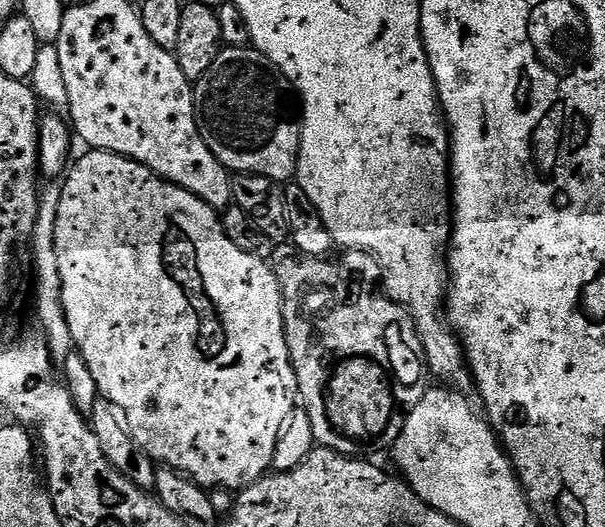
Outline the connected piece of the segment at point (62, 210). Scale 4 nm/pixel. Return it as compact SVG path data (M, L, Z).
M88 150L86 154L81 156L76 163L74 160L70 164L69 170L62 180L60 204L57 208L56 217L55 243L57 269L60 270L61 279L61 301L63 302L65 321L68 322L69 333L72 334L74 350L85 359L85 365L89 367L89 373L93 375L93 381L97 385L100 396L106 399L108 403L114 405L123 422L127 424L127 431L133 437L133 441L137 441L137 445L141 445L141 449L145 449L145 453L149 458L155 460L156 464L164 467L172 467L174 471L182 471L188 479L192 479L200 487L208 489L223 488L226 491L238 493L244 487L253 485L256 481L262 479L264 475L272 470L271 462L273 461L273 449L277 449L277 437L283 431L285 421L297 407L299 386L297 385L295 370L291 364L291 354L287 348L287 338L285 337L285 329L283 328L283 289L279 286L279 279L275 276L275 269L266 258L258 259L260 257L258 254L237 249L237 245L233 245L233 241L229 241L229 237L225 237L225 229L223 228L223 220L220 212L212 209L208 203L201 201L193 193L181 189L176 183L167 182L161 176L152 173L149 168L142 167L141 164L134 163L131 159L126 159L124 155L114 155L108 151L93 150Z

